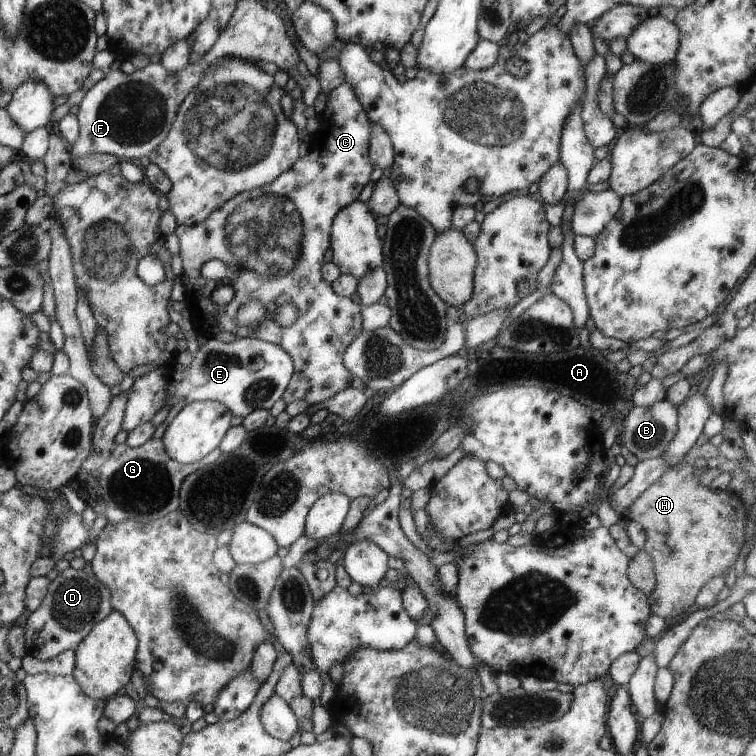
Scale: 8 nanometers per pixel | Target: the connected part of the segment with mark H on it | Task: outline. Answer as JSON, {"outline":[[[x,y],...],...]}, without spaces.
{"outline":[[[686,463],[671,466],[658,478],[650,488],[642,492],[634,504],[630,504],[626,517],[638,522],[646,532],[643,550],[648,552],[654,561],[656,586],[649,594],[650,612],[664,620],[674,620],[682,612],[694,609],[695,598],[714,576],[724,576],[738,558],[745,542],[744,506],[732,502],[735,496],[731,492],[714,492],[708,486],[702,486],[699,475],[692,474],[691,465]]]}

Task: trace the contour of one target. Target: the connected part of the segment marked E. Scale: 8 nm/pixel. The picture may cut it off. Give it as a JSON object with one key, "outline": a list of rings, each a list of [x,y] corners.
{"outline":[[[209,336],[207,342],[198,348],[197,354],[192,356],[191,368],[172,372],[172,380],[170,380],[170,386],[166,390],[166,402],[164,404],[170,405],[172,408],[180,402],[186,406],[190,404],[191,400],[218,401],[220,404],[224,404],[233,416],[244,418],[256,409],[270,410],[286,392],[286,387],[293,374],[292,356],[282,346],[250,337],[237,337],[234,342],[224,343],[213,336]]]}

